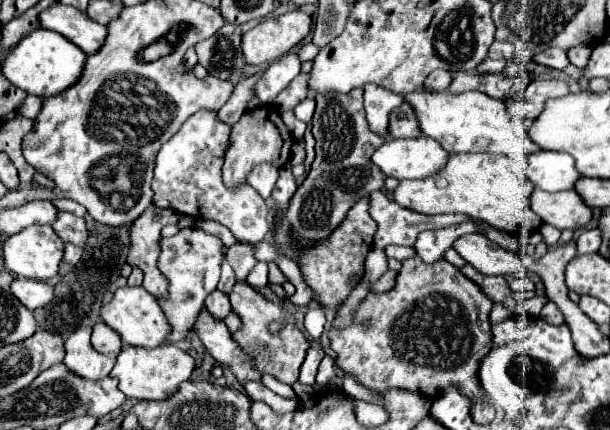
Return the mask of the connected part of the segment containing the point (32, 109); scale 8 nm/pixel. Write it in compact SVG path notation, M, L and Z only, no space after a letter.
M28 94L26 102L22 102L22 106L18 106L18 114L24 114L26 118L36 118L42 106L42 98Z

